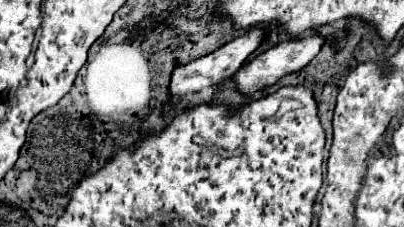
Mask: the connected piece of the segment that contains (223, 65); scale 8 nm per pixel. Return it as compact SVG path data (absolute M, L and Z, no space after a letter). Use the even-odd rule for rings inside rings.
M252 28L252 30L248 30L246 34L242 34L242 36L234 38L234 40L230 40L230 42L226 42L226 44L224 44L222 48L218 48L216 52L212 52L212 54L208 54L208 56L202 56L202 58L198 58L198 60L192 60L192 62L188 62L188 64L176 66L176 70L174 70L174 74L172 74L172 82L170 82L172 104L178 104L180 98L186 96L188 92L202 90L202 88L206 88L206 86L210 86L210 84L218 84L218 82L222 82L222 80L234 76L234 74L242 68L242 64L248 60L248 56L250 56L252 52L256 52L258 46L266 40L266 36L268 36L268 32L266 32L264 28Z

